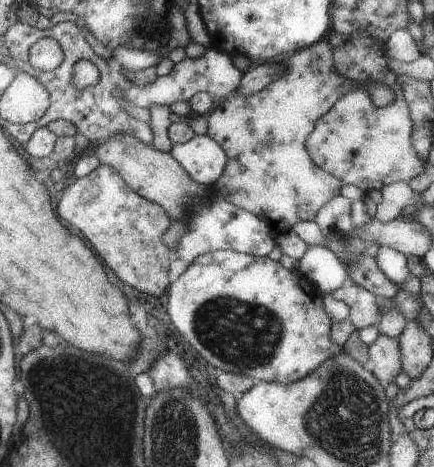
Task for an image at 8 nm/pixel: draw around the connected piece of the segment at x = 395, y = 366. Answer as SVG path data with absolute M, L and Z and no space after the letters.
M379 334L368 346L366 365L378 380L386 384L394 382L401 371L399 339Z

